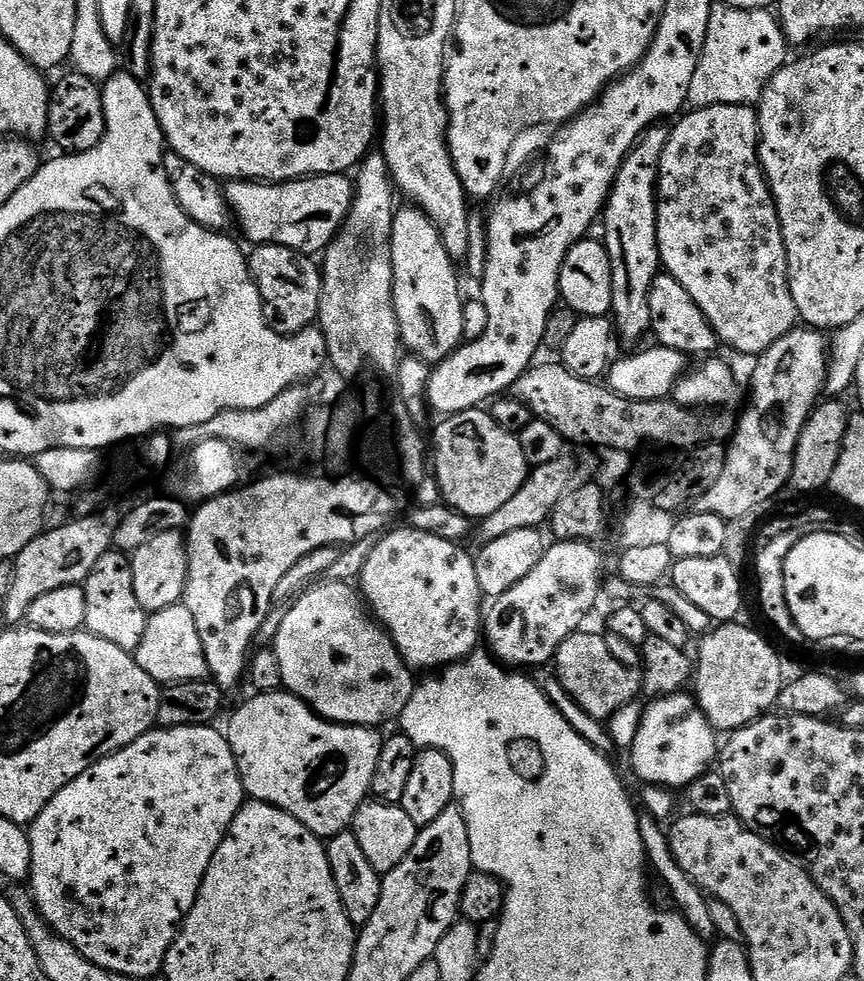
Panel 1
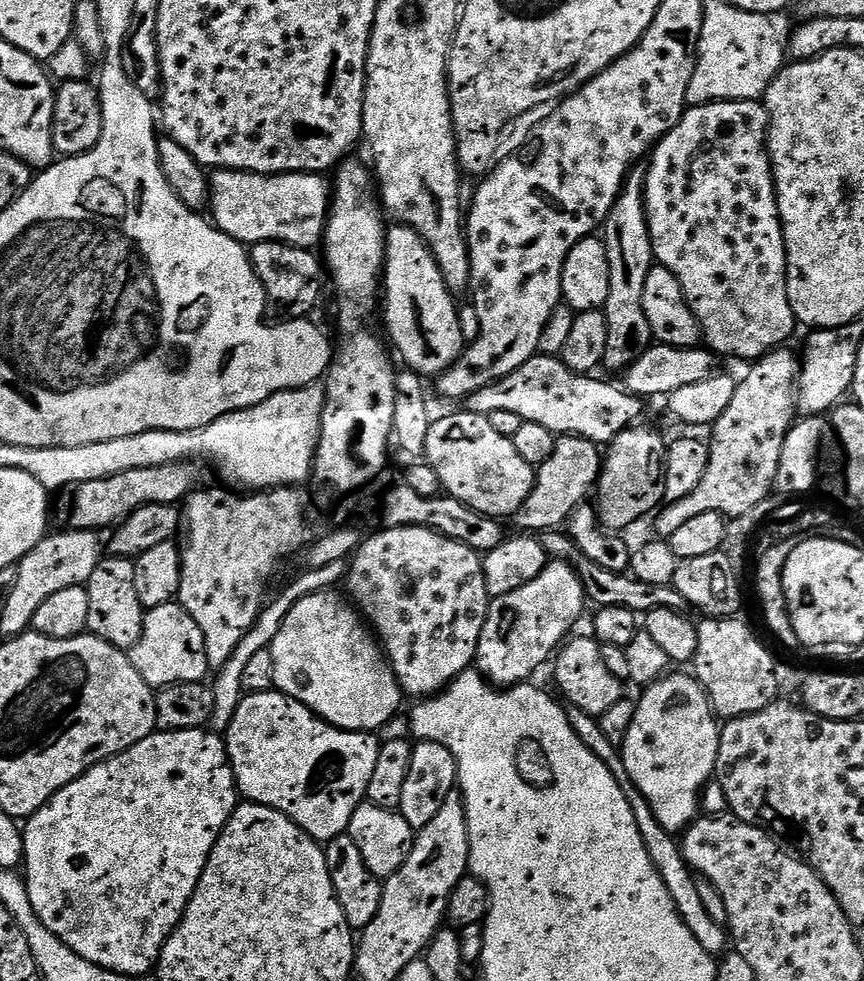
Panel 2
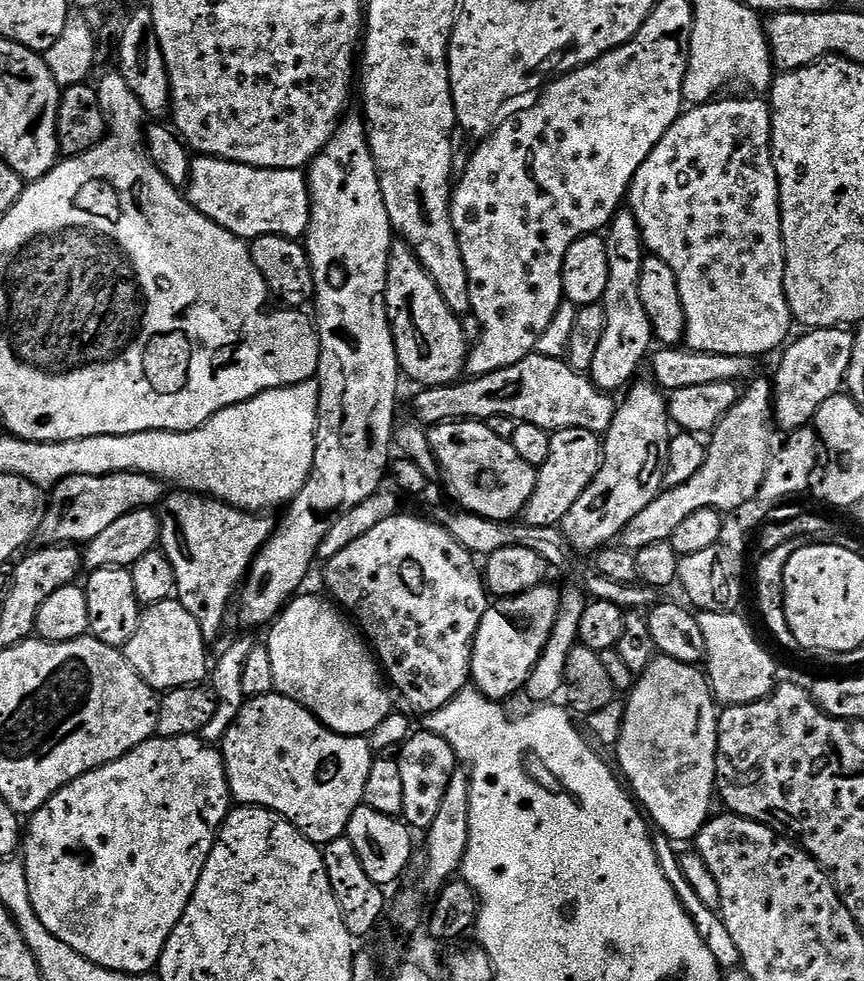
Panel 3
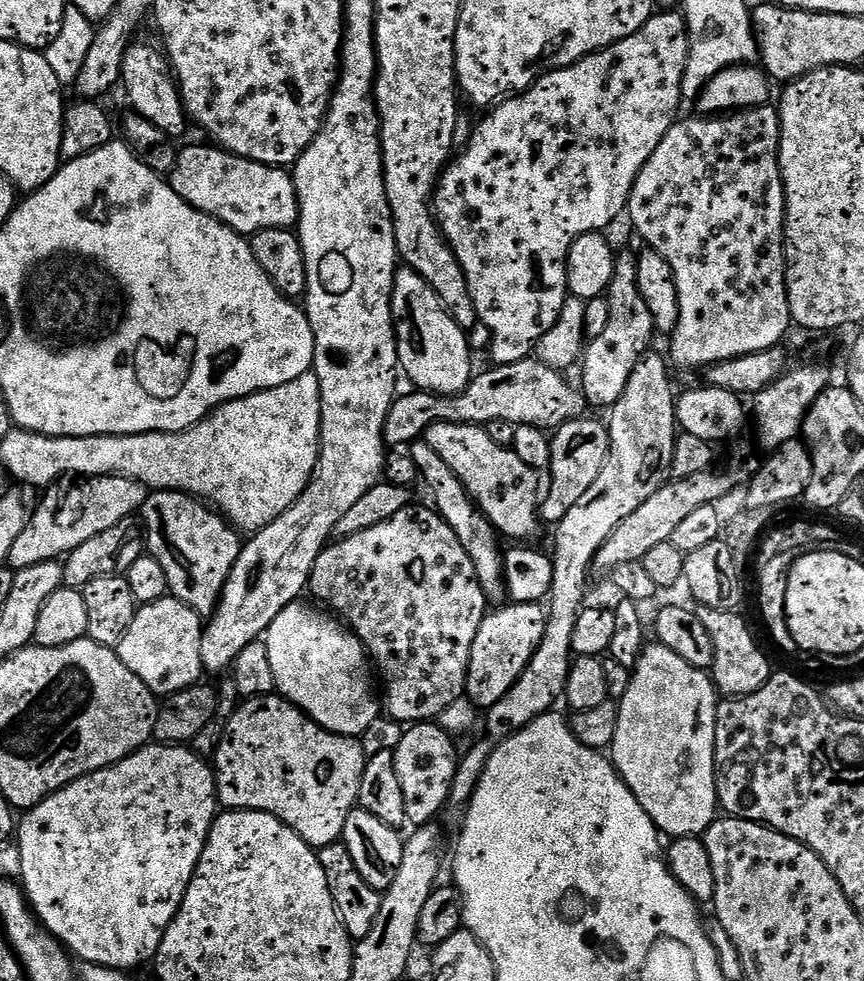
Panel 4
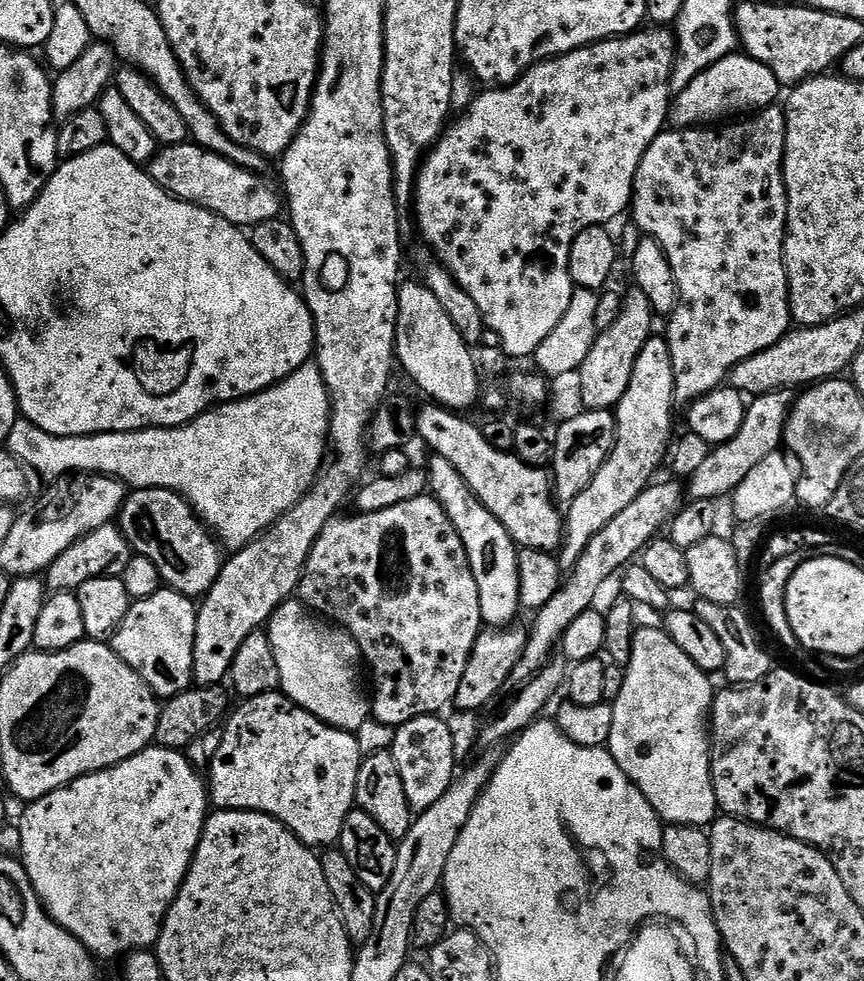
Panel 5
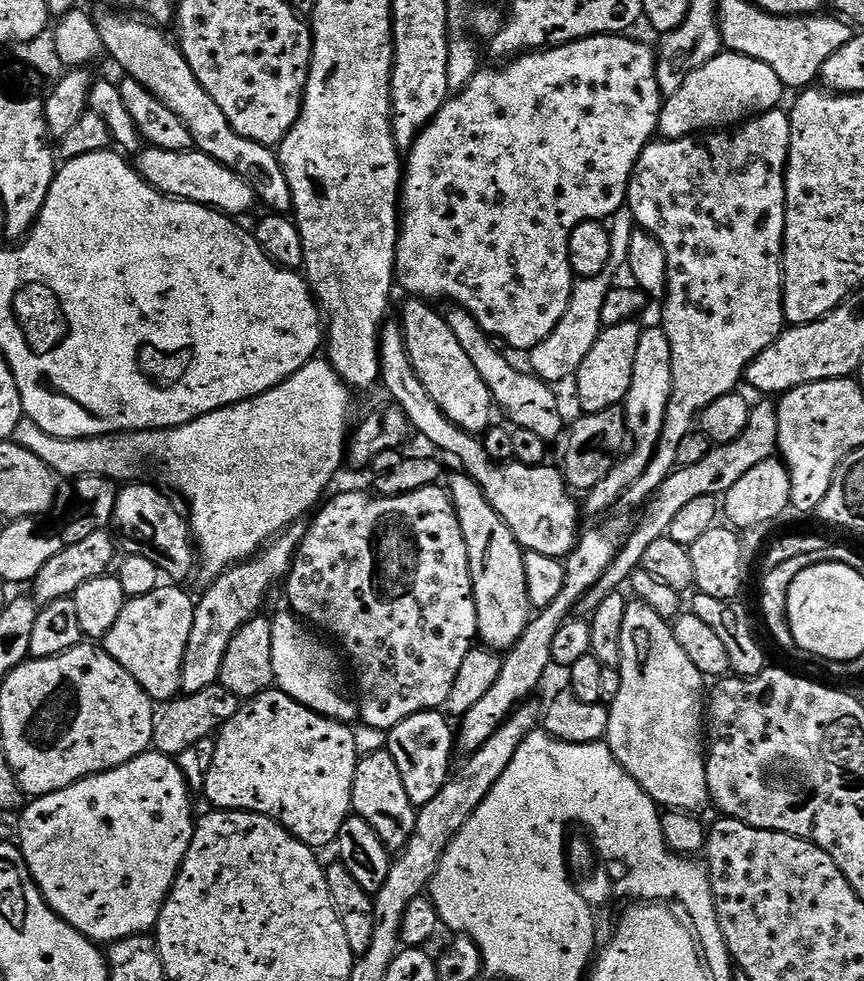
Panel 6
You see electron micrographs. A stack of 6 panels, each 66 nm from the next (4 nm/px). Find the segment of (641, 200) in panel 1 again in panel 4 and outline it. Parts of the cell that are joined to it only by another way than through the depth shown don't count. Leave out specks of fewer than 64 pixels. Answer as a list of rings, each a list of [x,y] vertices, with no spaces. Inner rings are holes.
[[[620,252],[616,257],[614,278],[606,293],[610,306],[610,323],[606,330],[598,334],[598,338],[588,340],[584,349],[582,363],[579,365],[579,387],[584,399],[596,408],[611,409],[612,405],[622,398],[622,390],[626,390],[626,382],[630,382],[630,374],[634,374],[634,366],[638,366],[638,358],[649,351],[648,344],[654,337],[650,310],[646,310],[646,302],[642,302],[642,294],[638,290],[638,270],[636,256],[633,253]]]

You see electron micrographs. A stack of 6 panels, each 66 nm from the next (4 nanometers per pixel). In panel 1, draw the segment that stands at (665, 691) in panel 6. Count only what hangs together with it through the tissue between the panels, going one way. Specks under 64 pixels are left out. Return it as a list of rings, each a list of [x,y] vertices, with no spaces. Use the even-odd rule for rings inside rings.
[[[681,690],[669,696],[657,696],[645,707],[642,714],[642,726],[638,726],[638,736],[630,750],[632,768],[638,779],[645,785],[656,785],[673,790],[684,790],[688,784],[713,767],[718,756],[718,733],[711,722],[702,714],[696,704],[695,695]]]

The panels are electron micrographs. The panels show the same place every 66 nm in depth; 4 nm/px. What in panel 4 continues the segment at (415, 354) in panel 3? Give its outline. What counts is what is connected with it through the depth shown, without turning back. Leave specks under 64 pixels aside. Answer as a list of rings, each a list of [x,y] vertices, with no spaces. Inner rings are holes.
[[[401,267],[396,273],[396,281],[394,282],[394,290],[392,291],[392,321],[396,327],[396,349],[398,350],[398,358],[400,359],[399,367],[413,380],[417,389],[425,392],[434,392],[437,396],[449,396],[450,394],[458,394],[462,390],[466,390],[466,386],[472,381],[474,369],[472,369],[472,357],[474,352],[468,347],[468,333],[465,329],[458,326],[458,322],[454,322],[454,318],[450,318],[450,314],[446,314],[446,310],[442,306],[442,302],[438,298],[438,294],[434,294],[434,290],[430,290],[430,286],[426,286],[426,282],[418,275],[414,274],[414,270]]]

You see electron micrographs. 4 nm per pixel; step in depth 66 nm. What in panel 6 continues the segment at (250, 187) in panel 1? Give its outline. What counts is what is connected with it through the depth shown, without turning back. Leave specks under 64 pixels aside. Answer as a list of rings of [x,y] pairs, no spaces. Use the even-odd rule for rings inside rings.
[[[151,146],[140,149],[134,160],[136,173],[154,190],[163,196],[171,196],[174,200],[189,200],[207,208],[215,208],[233,218],[240,218],[243,212],[248,212],[252,204],[257,203],[256,195],[222,162],[210,158],[204,152],[189,150],[162,150]]]

